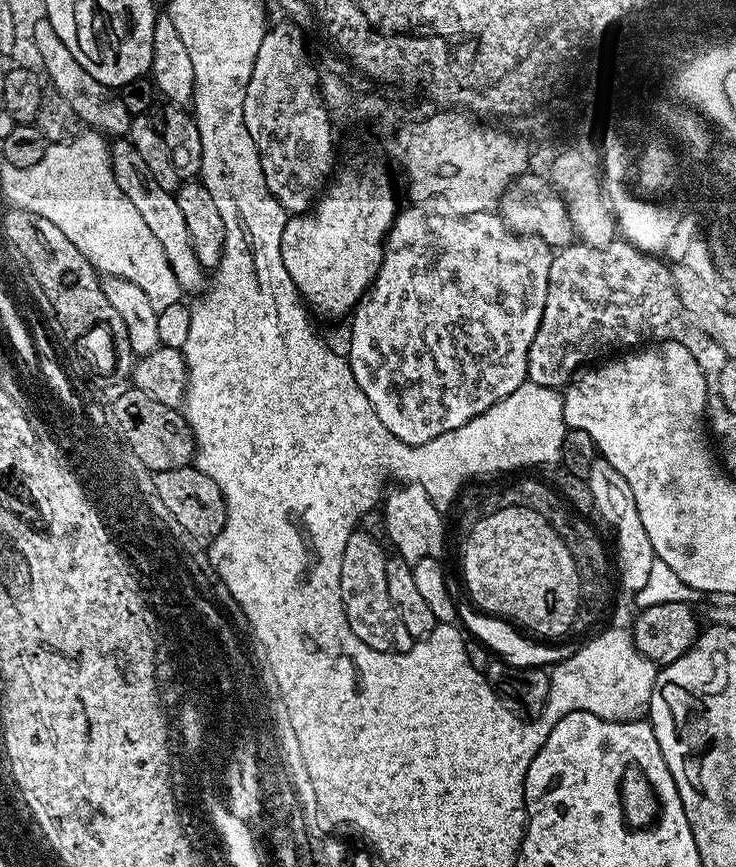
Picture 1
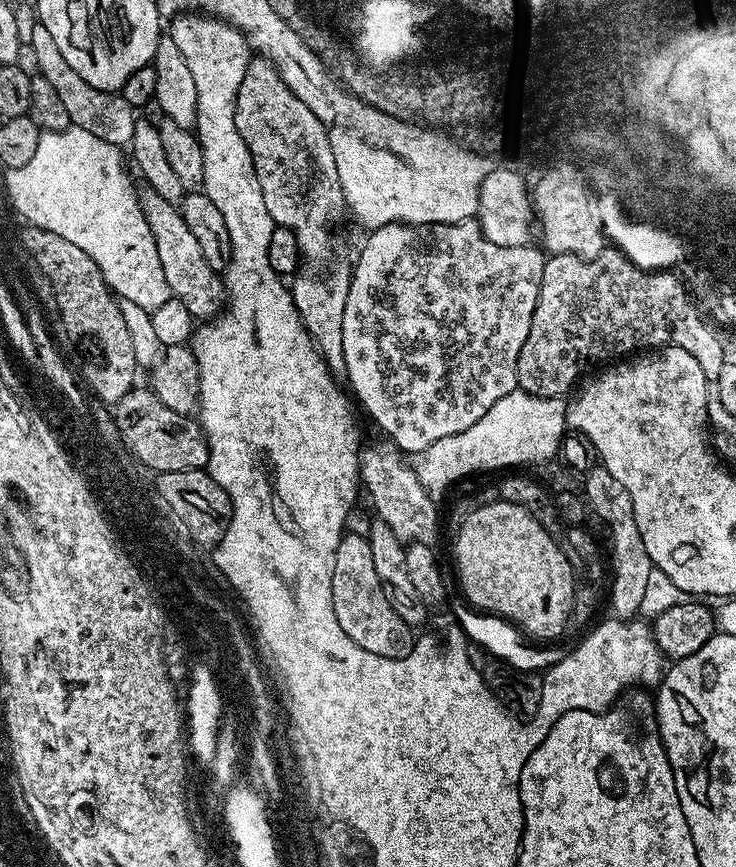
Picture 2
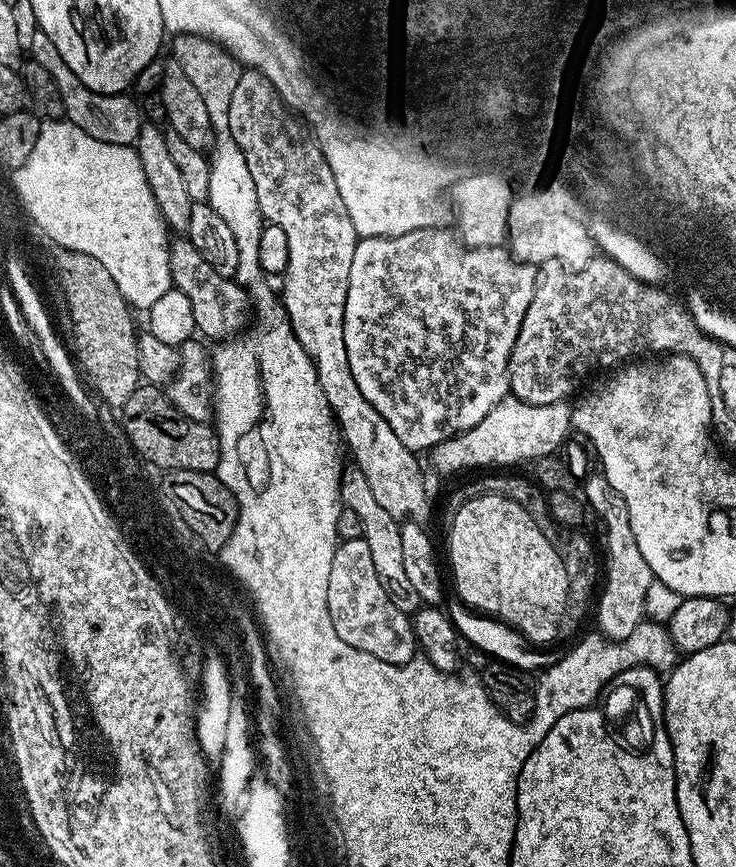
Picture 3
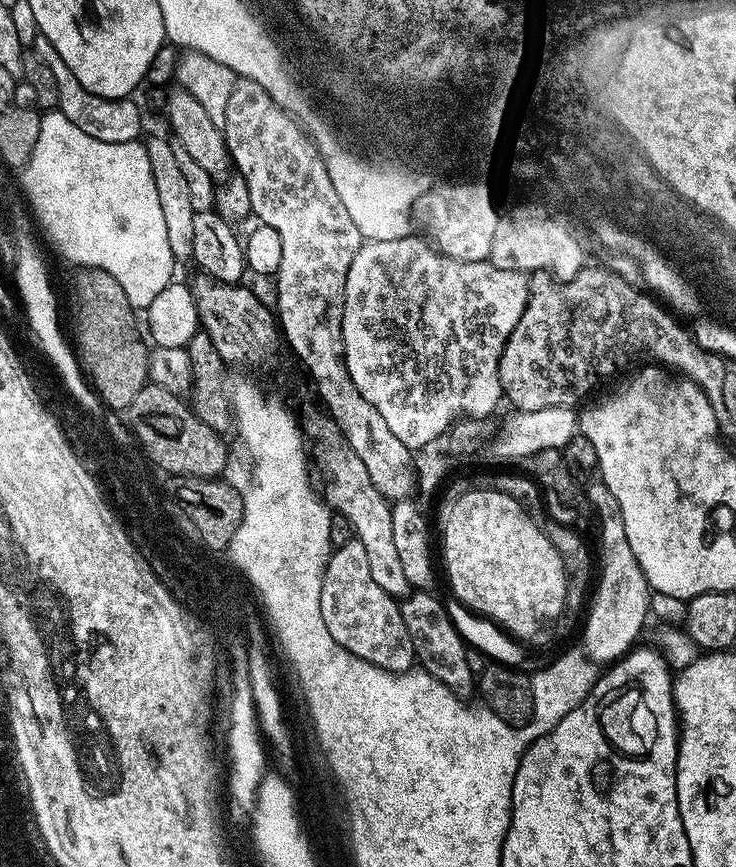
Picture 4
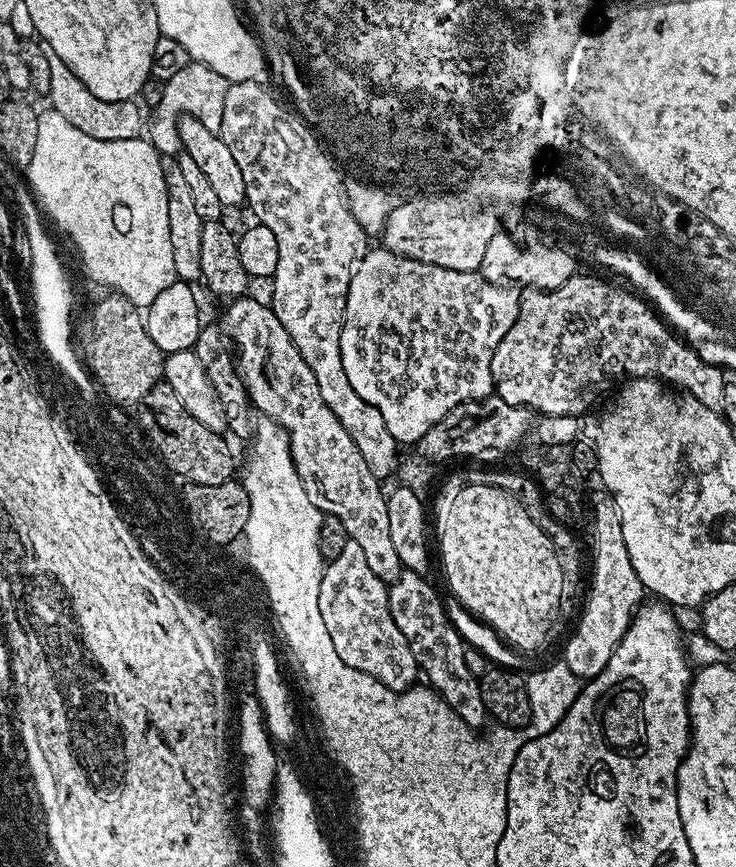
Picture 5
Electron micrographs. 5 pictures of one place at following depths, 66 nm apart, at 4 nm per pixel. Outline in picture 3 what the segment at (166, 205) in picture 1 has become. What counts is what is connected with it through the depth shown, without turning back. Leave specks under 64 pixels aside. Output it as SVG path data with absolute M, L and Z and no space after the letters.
M173 239L168 253L172 283L182 294L186 294L186 298L190 298L197 333L201 337L213 336L216 342L239 337L250 324L248 289L243 284L237 284L233 277L218 274L218 270L214 270L214 266L210 266L210 262L198 254L191 239Z

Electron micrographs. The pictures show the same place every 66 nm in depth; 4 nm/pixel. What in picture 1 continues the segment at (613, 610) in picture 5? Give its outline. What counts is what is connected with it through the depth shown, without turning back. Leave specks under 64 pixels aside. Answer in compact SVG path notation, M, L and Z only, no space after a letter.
M602 458L590 466L590 474L586 481L588 492L592 495L592 504L596 512L616 531L616 552L614 548L614 572L618 577L618 584L633 594L641 590L649 577L650 566L657 560L654 550L650 546L650 538L646 538L646 529L642 526L642 518L638 514L638 506L634 502L634 493L630 491L630 482L610 466Z

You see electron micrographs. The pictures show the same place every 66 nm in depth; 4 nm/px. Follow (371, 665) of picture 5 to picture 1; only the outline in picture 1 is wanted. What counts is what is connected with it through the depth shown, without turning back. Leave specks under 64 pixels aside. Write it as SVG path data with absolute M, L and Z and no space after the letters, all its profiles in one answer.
M359 530L353 532L346 542L340 575L342 606L346 610L350 630L362 638L366 646L379 652L405 652L412 648L414 641L398 610L394 610L394 602L390 602L390 594L386 590L386 551L383 547L385 545L381 541Z

